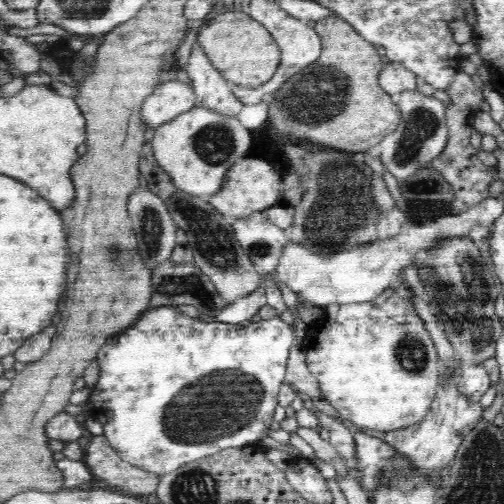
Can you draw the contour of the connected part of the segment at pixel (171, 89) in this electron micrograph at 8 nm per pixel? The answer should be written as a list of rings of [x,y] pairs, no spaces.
[[[178,79],[160,83],[140,108],[141,126],[159,128],[174,120],[179,114],[187,113],[196,106],[196,91],[192,85]]]

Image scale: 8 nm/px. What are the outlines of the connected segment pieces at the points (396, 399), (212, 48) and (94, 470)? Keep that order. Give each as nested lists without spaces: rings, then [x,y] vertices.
[[[393,285],[384,289],[383,293],[372,302],[360,302],[358,305],[328,306],[324,308],[323,316],[320,316],[315,323],[308,325],[307,338],[302,346],[302,350],[306,354],[308,369],[313,375],[318,387],[320,387],[321,397],[336,408],[340,416],[350,420],[350,422],[361,427],[363,430],[369,429],[370,431],[375,430],[388,433],[392,430],[406,429],[408,426],[420,422],[433,403],[437,386],[439,385],[440,361],[433,339],[426,329],[426,324],[422,321],[422,318],[416,314],[414,308],[413,304],[410,304],[410,300],[402,298],[402,296],[396,292]]]
[[[220,4],[208,18],[208,22],[197,32],[196,42],[222,78],[230,84],[245,88],[256,88],[268,82],[281,61],[279,46],[263,24],[247,12],[229,11]]]
[[[90,436],[92,440],[85,456],[95,482],[110,484],[109,488],[126,492],[126,494],[152,494],[159,485],[160,476],[150,470],[132,466],[110,447],[108,440],[102,436]]]

